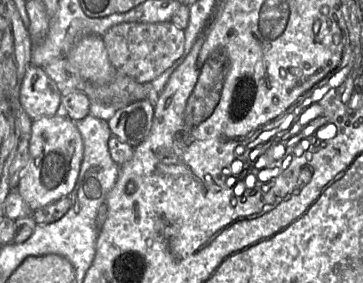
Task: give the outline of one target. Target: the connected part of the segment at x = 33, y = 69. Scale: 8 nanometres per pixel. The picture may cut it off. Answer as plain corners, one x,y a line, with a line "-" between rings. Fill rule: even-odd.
29,64
20,86
20,104
36,120
53,116
61,110
62,94
43,67

